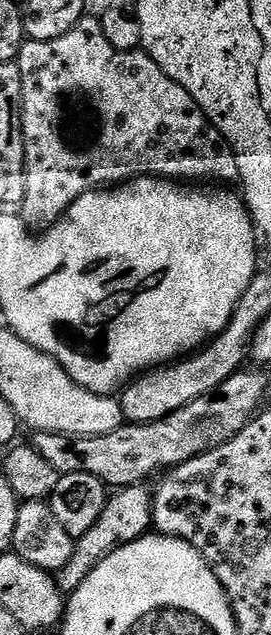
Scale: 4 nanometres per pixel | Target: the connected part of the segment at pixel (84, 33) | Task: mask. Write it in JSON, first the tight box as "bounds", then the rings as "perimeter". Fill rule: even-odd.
{"bounds":[17,16,239,232],"perimeter":[[[85,16],[65,36],[57,36],[57,40],[45,40],[44,42],[24,41],[19,50],[17,59],[23,81],[22,125],[24,136],[24,152],[26,160],[25,196],[21,205],[21,217],[32,231],[42,232],[47,230],[62,218],[64,212],[80,198],[82,194],[88,194],[90,190],[110,187],[112,184],[122,184],[133,178],[154,176],[156,178],[170,178],[172,180],[190,180],[195,184],[232,184],[239,181],[239,169],[237,168],[237,156],[233,156],[233,148],[217,132],[217,128],[205,116],[205,112],[173,80],[168,74],[154,62],[142,49],[121,52],[105,40],[102,21],[98,17]]]}

